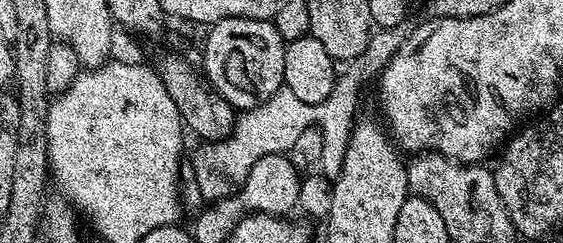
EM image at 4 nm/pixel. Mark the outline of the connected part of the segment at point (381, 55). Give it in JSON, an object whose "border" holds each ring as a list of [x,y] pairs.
{"border":[[[374,31],[369,44],[360,56],[347,62],[336,75],[333,92],[321,104],[306,104],[298,99],[287,87],[280,87],[273,96],[264,99],[253,109],[242,111],[237,117],[230,135],[221,141],[206,143],[195,158],[191,160],[195,179],[201,190],[204,201],[212,202],[228,197],[232,191],[229,182],[241,184],[246,178],[251,166],[262,156],[267,154],[288,153],[298,136],[305,132],[305,128],[316,125],[322,132],[322,160],[320,162],[322,175],[333,180],[341,172],[345,151],[348,148],[349,136],[358,119],[359,100],[365,82],[371,83],[388,66],[389,60],[396,54],[397,48],[403,43],[403,38],[389,36],[388,31]]]}

